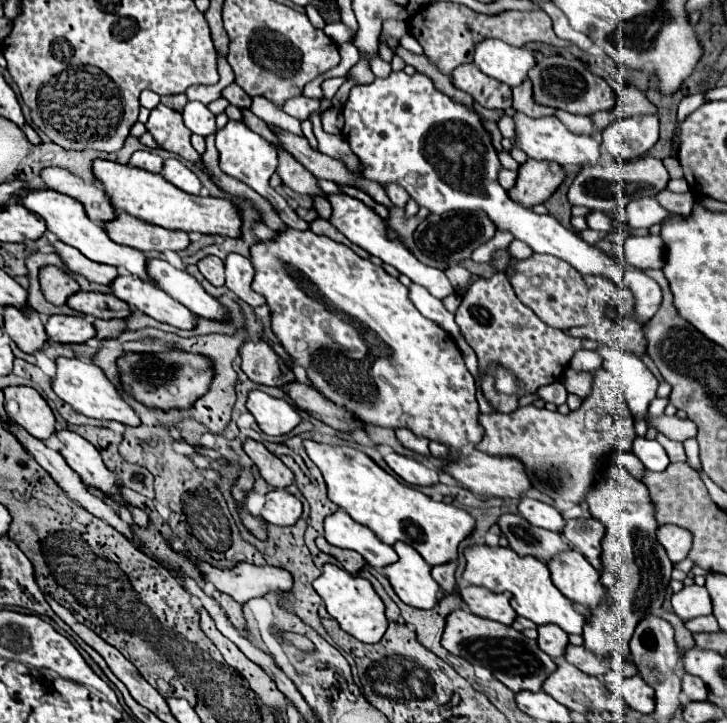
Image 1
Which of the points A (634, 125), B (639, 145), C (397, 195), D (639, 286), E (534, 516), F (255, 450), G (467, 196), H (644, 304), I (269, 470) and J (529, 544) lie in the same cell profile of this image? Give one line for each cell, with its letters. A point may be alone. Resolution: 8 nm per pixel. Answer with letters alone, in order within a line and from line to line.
A B
C
D H
E
F I
G
J

